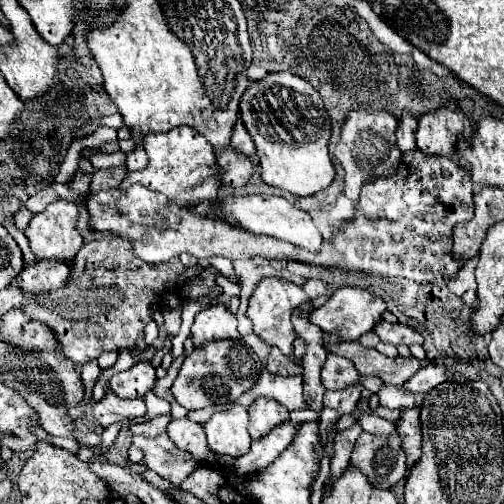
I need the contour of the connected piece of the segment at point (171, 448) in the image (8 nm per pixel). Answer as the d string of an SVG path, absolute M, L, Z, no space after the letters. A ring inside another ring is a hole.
M167 432L155 438L135 436L133 446L143 452L143 464L149 470L157 472L161 478L169 480L173 486L179 486L197 466L191 454L187 454L185 450L179 450L171 442L171 438L167 438Z

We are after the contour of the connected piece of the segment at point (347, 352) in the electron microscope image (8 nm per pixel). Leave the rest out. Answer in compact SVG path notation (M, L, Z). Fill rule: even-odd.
M341 342L339 346L329 346L327 350L349 358L359 370L359 374L377 376L389 384L405 384L407 378L415 376L423 366L431 362L429 358L417 360L415 356L389 358L389 356L379 354L375 348L363 348L359 342Z

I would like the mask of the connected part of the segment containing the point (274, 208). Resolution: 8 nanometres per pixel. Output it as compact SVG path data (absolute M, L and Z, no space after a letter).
M225 194L221 200L221 214L225 218L235 220L245 230L251 230L255 234L267 234L267 236L291 242L295 246L307 248L311 252L319 252L319 246L323 242L323 236L319 234L311 216L281 196L255 196L255 194L253 196L233 196L233 194Z

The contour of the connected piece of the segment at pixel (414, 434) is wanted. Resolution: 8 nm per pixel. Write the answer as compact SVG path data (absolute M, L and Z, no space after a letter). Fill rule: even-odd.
M419 406L411 410L403 410L397 432L403 438L403 448L407 450L407 466L413 466L421 456L421 422L419 422Z

